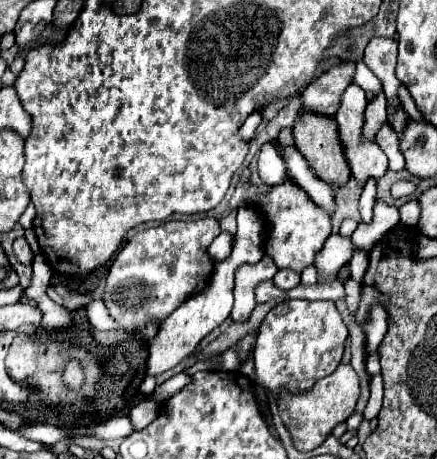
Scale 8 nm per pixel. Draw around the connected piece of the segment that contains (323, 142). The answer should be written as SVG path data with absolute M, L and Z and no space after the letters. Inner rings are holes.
M303 111L293 125L293 137L295 147L301 151L301 155L307 159L307 163L313 167L313 171L327 181L329 185L343 185L347 183L351 169L347 167L347 157L343 155L343 145L339 143L339 129L335 127L335 119L329 115L319 115L313 111Z

